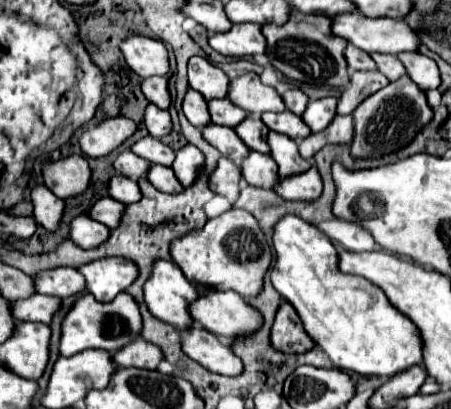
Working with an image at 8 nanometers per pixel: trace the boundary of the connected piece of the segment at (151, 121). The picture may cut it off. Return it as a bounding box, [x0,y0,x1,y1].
[145,104,173,138]

